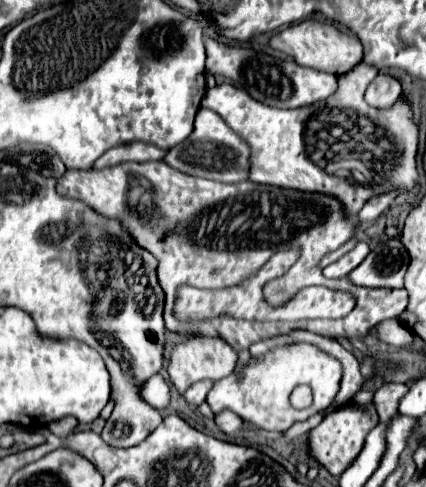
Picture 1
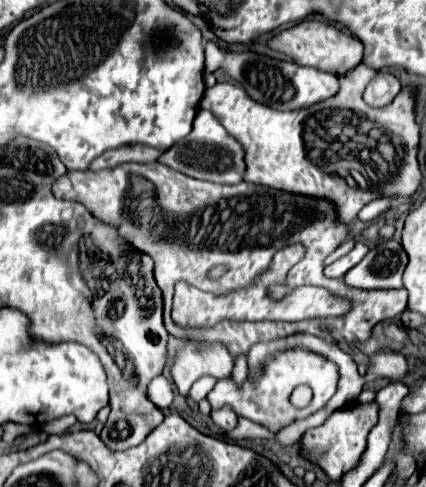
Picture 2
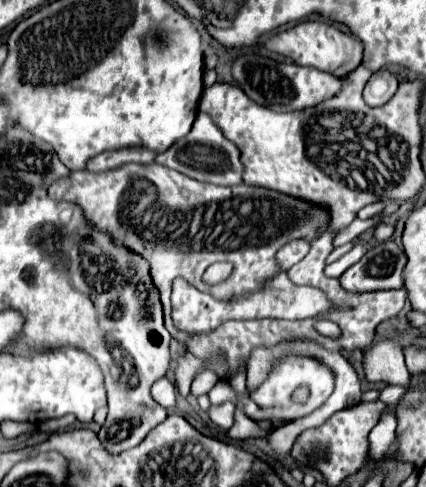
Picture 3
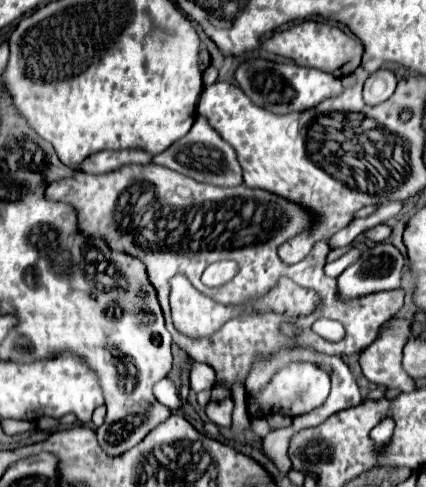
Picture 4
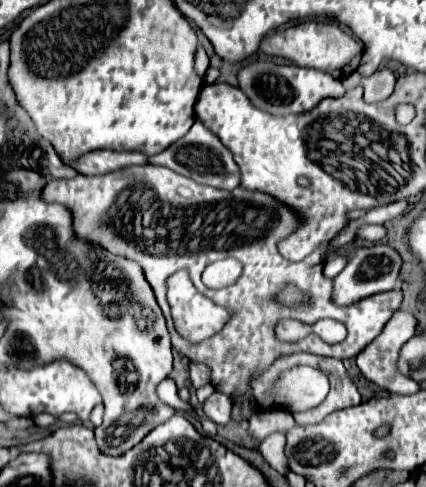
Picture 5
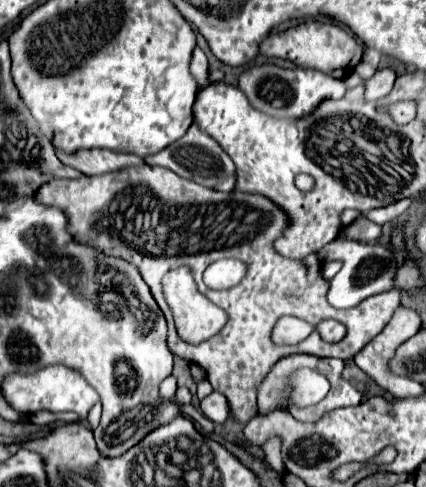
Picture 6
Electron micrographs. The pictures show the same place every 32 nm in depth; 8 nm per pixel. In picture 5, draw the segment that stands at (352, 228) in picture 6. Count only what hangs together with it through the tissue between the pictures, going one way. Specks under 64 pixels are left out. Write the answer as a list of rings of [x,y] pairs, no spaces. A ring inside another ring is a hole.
[[[362,224],[360,230],[356,230],[356,238],[360,240],[368,240],[368,242],[380,242],[384,238],[386,230],[384,226],[368,226],[368,224]]]

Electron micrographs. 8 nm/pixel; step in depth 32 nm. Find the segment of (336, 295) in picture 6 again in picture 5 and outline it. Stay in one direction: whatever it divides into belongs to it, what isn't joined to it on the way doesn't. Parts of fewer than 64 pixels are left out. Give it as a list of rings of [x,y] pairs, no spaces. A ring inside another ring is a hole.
[[[348,242],[344,246],[336,246],[336,254],[348,260],[344,270],[334,278],[332,302],[336,306],[356,304],[358,300],[362,300],[366,296],[372,296],[372,294],[396,288],[398,274],[400,274],[400,268],[402,268],[402,258],[400,258],[400,254],[392,246],[388,246],[388,244],[360,246],[356,242]]]

